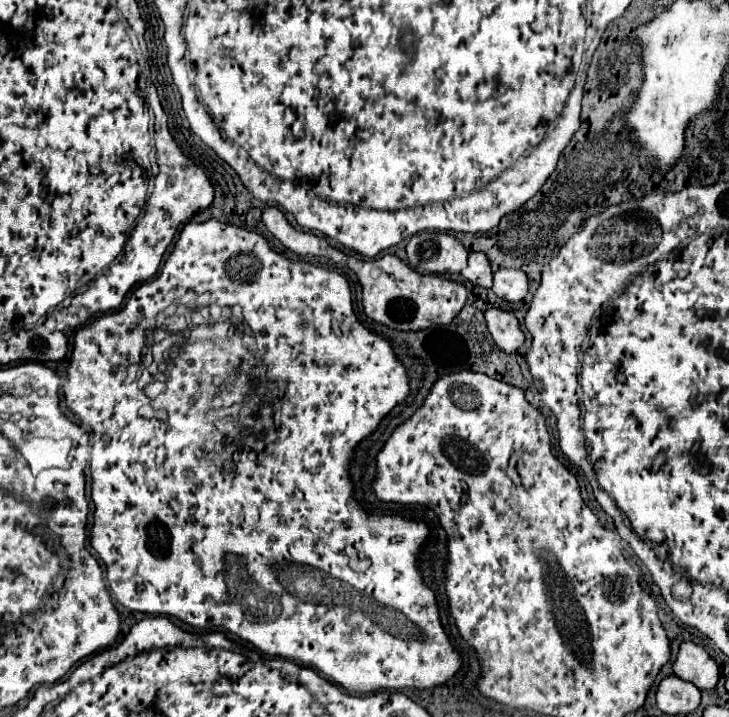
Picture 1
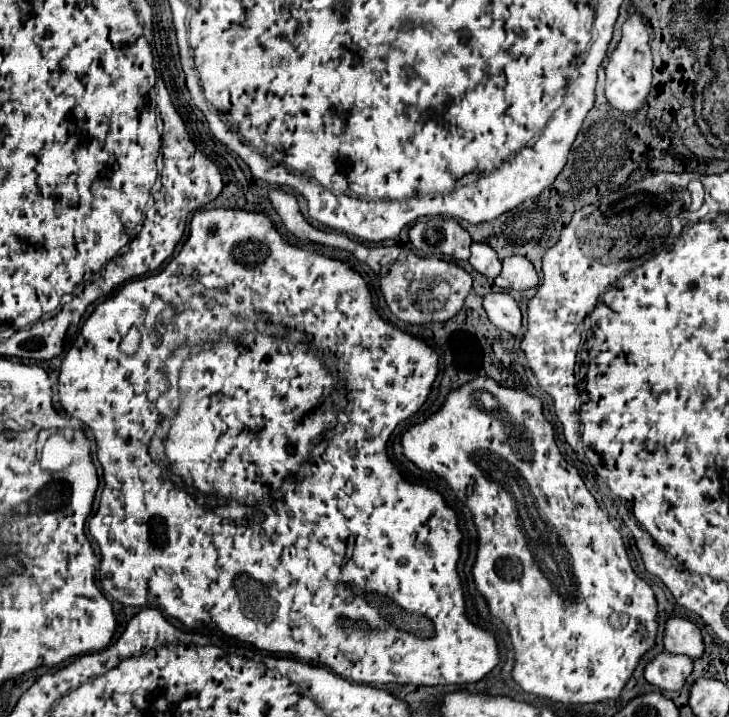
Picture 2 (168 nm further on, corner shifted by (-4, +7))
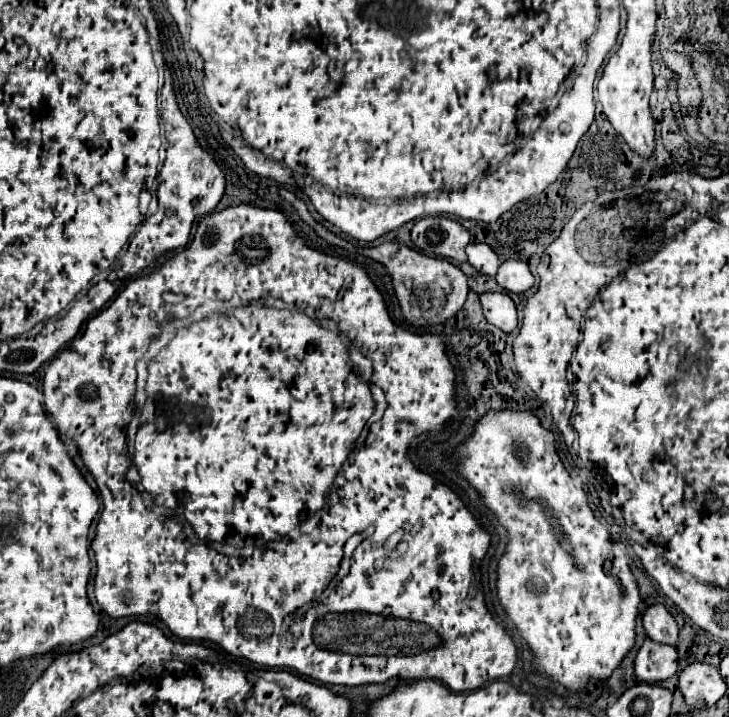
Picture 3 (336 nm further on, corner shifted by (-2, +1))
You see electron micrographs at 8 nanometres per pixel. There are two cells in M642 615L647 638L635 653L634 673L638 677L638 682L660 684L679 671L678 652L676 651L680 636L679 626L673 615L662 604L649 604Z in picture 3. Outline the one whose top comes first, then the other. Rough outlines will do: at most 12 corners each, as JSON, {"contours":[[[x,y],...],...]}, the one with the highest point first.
{"contours":[[[665,606],[642,615],[648,639],[677,646],[679,626]],[[648,638],[634,673],[660,684],[679,671],[676,646]]]}

